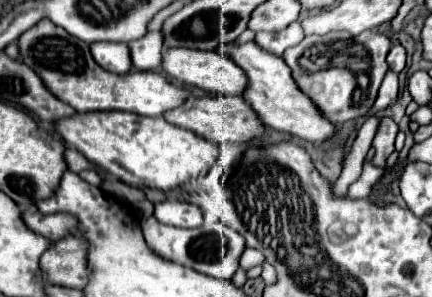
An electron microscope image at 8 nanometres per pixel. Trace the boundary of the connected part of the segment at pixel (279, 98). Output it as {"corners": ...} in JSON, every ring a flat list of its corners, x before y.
{"corners":[[248,42,248,44,242,44,242,46,232,46,232,44,220,46,218,52,226,54,230,60,234,60,246,72,250,86,248,86,244,98,252,104,252,108,258,112,258,116,262,118,262,122,266,126,280,130,280,132,286,132,290,136,296,136,300,140,312,142,312,144,324,142,338,132,340,126,330,122,322,114,322,110,318,110,314,100,298,88,298,84,292,78,290,68,286,66,286,62,280,56,264,52,254,42]]}

